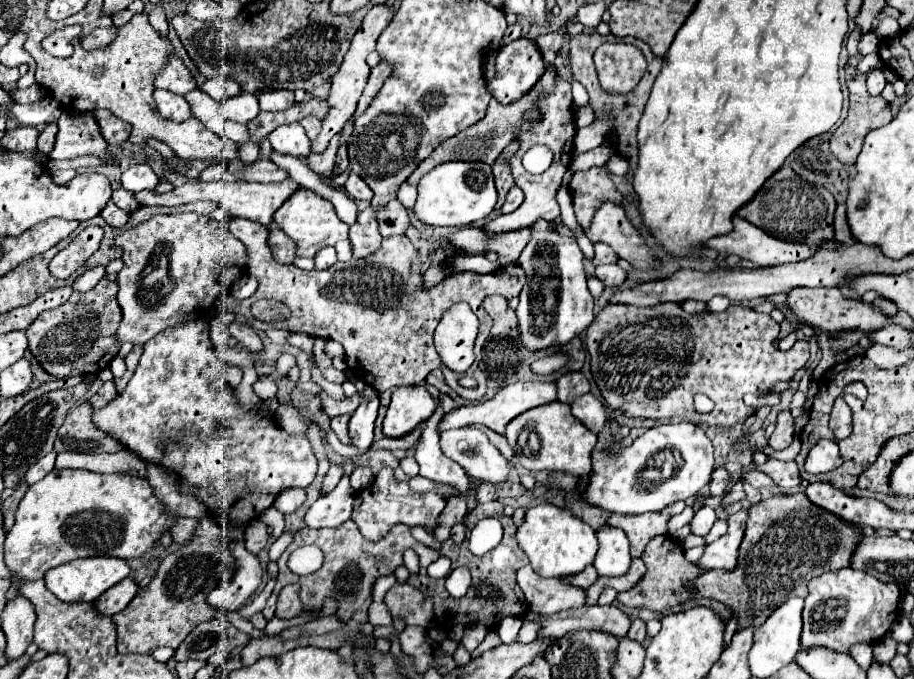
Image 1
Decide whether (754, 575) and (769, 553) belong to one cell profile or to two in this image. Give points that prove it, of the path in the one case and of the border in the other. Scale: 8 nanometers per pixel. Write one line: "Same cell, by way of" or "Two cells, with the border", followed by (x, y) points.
Same cell, by way of (760, 564)

